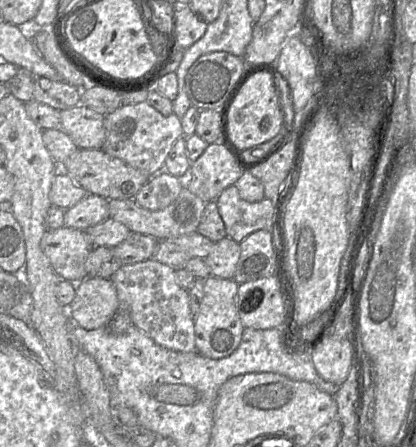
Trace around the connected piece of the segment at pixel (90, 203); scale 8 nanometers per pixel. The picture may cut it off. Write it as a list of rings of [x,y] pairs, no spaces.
[[[87,193],[77,202],[62,209],[65,226],[87,228],[110,215],[110,201]]]

